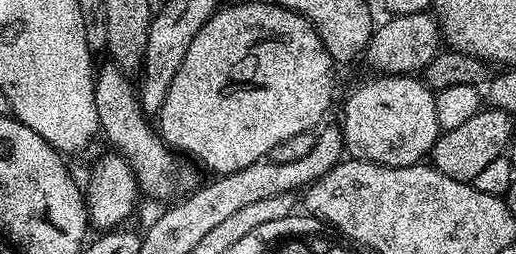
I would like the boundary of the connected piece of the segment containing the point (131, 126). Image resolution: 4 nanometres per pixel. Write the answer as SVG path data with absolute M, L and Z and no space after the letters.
M111 60L106 66L96 71L93 80L95 108L101 121L103 138L110 142L112 149L126 158L129 167L135 172L140 193L149 198L174 197L173 189L177 186L177 174L173 171L174 151L166 144L160 133L148 126L146 115L141 113L141 103L137 100L137 86L130 75L121 70Z

